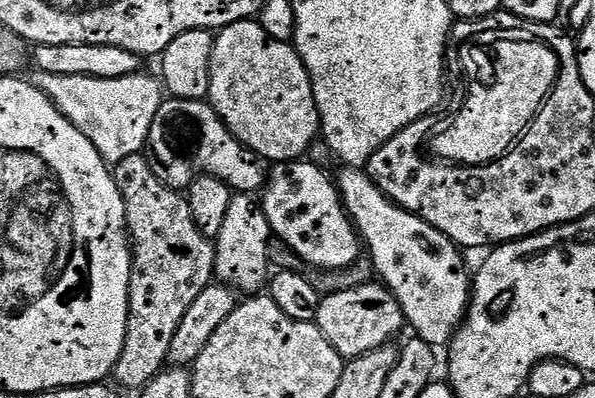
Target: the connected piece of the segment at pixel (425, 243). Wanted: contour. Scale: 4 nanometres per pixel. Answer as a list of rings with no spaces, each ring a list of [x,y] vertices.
[[[343,166],[340,171],[337,185],[343,207],[359,231],[366,253],[371,253],[382,285],[401,304],[406,325],[415,329],[414,337],[422,342],[436,348],[446,347],[463,326],[471,305],[473,278],[469,270],[467,274],[464,251],[437,232],[437,228],[386,198],[366,169]]]

